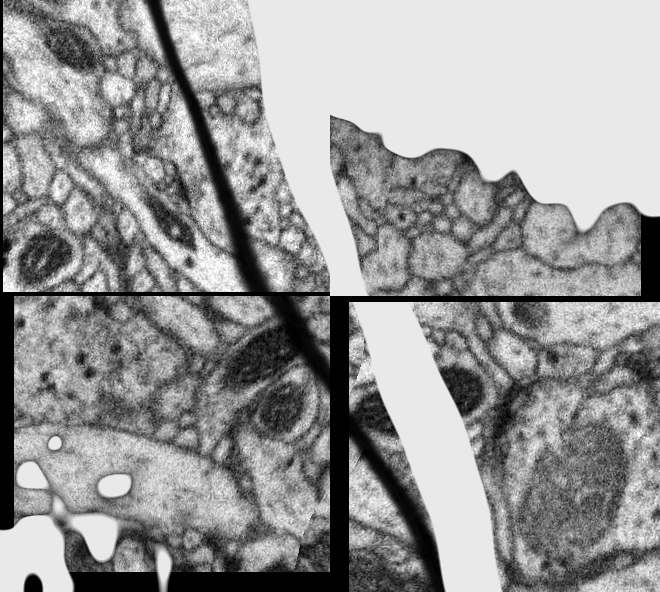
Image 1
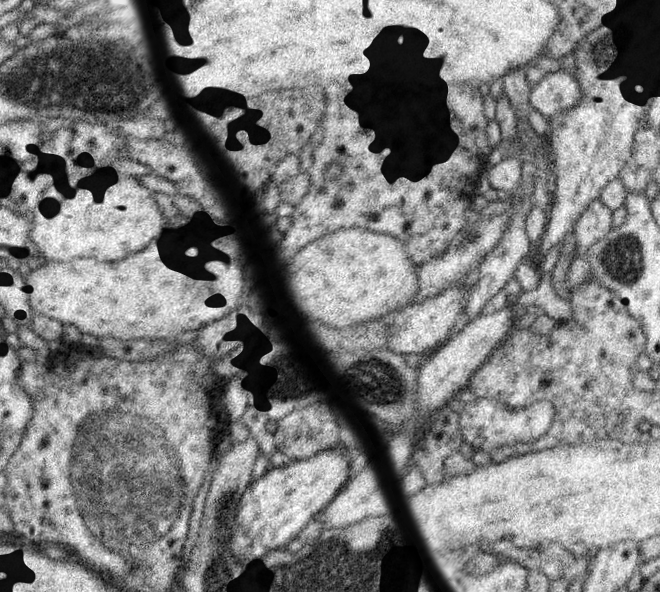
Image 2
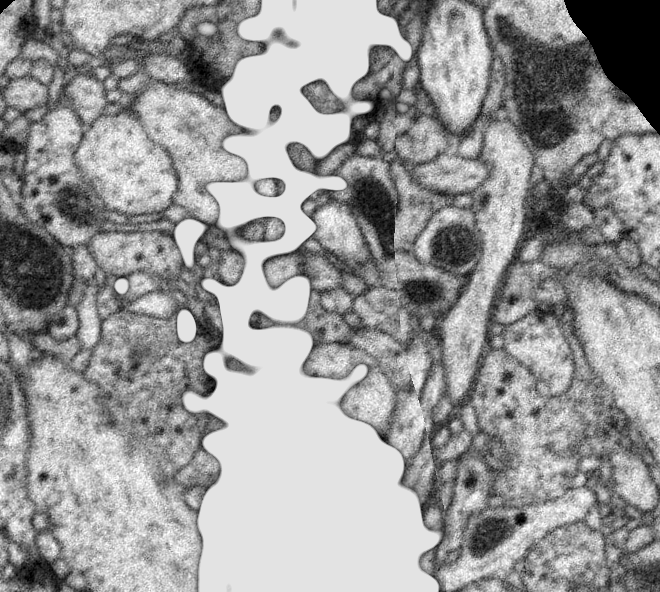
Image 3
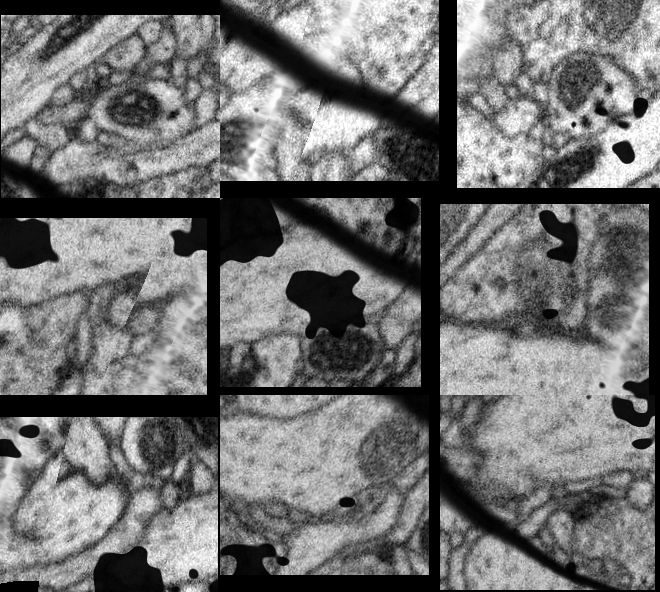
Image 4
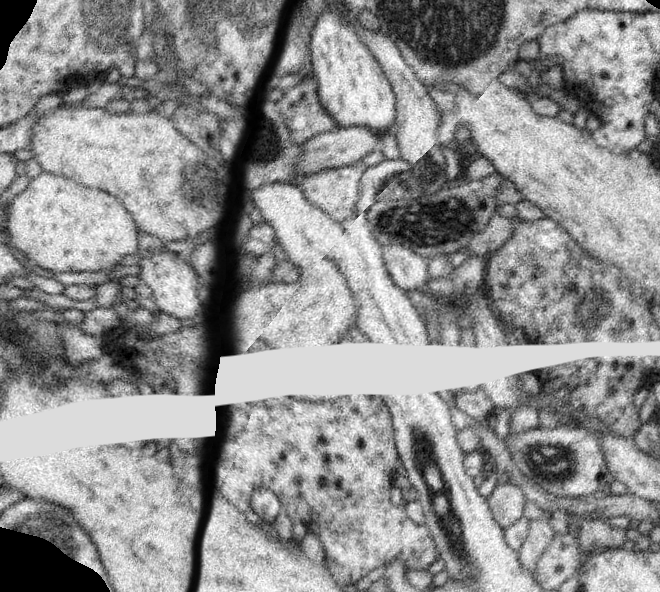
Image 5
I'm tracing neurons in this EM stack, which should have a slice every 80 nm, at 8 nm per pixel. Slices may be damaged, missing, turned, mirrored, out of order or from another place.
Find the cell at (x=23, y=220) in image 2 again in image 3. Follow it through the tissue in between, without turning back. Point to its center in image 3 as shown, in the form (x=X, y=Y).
(x=86, y=93)

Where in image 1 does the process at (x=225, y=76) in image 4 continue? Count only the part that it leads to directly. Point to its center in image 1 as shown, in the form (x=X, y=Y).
(x=452, y=308)

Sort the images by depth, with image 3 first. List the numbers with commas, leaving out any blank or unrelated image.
3, 2, 1, 5, 4

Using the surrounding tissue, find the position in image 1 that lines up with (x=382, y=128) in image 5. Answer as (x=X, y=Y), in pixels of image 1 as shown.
(x=320, y=466)

